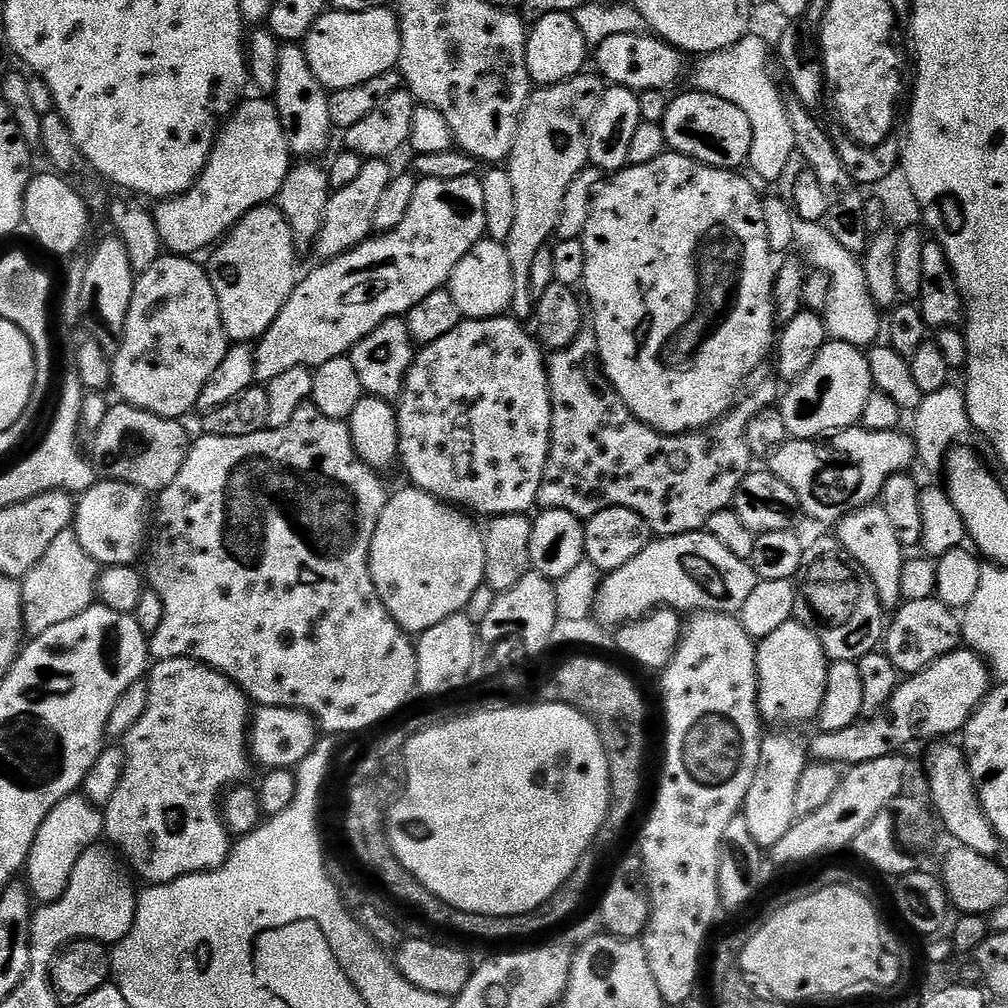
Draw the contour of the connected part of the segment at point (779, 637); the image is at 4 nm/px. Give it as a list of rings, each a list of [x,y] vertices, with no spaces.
[[[792,619],[786,626],[778,626],[774,634],[759,641],[756,649],[756,678],[760,682],[760,715],[772,726],[788,726],[784,724],[804,724],[807,720],[815,721],[820,714],[822,698],[826,694],[826,674],[829,658],[824,652],[822,642],[799,620]]]

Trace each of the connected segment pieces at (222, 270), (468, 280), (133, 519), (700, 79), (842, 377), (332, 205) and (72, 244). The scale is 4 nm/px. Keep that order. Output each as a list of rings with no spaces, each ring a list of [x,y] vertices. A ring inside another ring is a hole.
[[[275,206],[250,210],[219,241],[212,254],[206,271],[218,298],[225,334],[229,341],[238,344],[260,341],[266,330],[270,330],[274,318],[282,314],[282,306],[286,306],[298,283],[298,253],[286,218]]]
[[[482,239],[454,266],[446,285],[465,320],[489,320],[503,316],[512,307],[514,270],[510,270],[510,254],[501,241]]]
[[[100,480],[90,491],[83,493],[78,500],[74,517],[74,529],[84,550],[100,566],[133,565],[140,554],[143,555],[148,542],[146,530],[150,528],[147,516],[147,495],[139,488],[120,480]]]
[[[743,36],[734,46],[726,50],[709,52],[701,55],[692,72],[691,87],[697,92],[714,94],[722,98],[750,118],[752,131],[752,149],[748,155],[747,167],[752,168],[753,177],[761,176],[764,180],[776,180],[788,168],[796,152],[794,130],[790,130],[790,118],[786,96],[780,93],[776,80],[772,77],[774,60],[768,57],[768,44],[760,36]],[[756,175],[756,176],[755,176]]]
[[[837,340],[824,344],[818,358],[814,358],[814,366],[789,388],[792,389],[783,393],[778,407],[782,418],[786,418],[789,437],[797,440],[815,440],[857,427],[862,410],[866,410],[866,398],[870,398],[874,390],[867,355]]]
[[[365,160],[357,181],[333,191],[332,197],[328,199],[326,218],[322,222],[322,230],[318,234],[314,249],[315,255],[320,255],[321,261],[338,258],[373,235],[376,226],[374,213],[378,210],[382,194],[386,194],[386,186],[390,186],[394,175],[394,169],[390,165],[388,160]]]
[[[59,174],[33,175],[24,195],[23,227],[32,231],[32,236],[48,252],[56,256],[72,258],[88,240],[88,216],[90,209],[85,197],[71,188],[69,181]]]

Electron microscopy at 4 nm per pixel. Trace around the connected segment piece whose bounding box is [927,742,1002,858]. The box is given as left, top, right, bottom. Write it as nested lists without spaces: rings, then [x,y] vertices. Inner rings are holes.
[[[936,742],[928,752],[928,796],[939,823],[956,839],[962,848],[969,848],[983,856],[999,857],[1002,841],[986,818],[986,810],[976,793],[974,778],[970,774],[968,758],[956,742]]]

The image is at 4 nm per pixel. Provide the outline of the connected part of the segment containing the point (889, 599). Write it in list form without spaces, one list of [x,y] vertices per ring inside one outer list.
[[[879,503],[867,504],[856,512],[844,517],[834,528],[835,539],[851,556],[860,563],[860,568],[870,574],[870,582],[874,582],[874,590],[878,590],[878,598],[885,610],[895,610],[904,600],[902,594],[902,566],[906,559],[906,549],[898,542],[898,534],[894,534],[894,526],[886,510]]]

